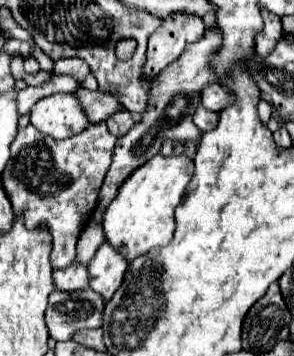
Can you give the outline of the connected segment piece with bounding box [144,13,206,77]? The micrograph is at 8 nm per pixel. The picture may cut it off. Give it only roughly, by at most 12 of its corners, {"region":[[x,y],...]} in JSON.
{"region":[[174,13],[148,41],[144,73],[158,75],[204,35],[196,15]]}

